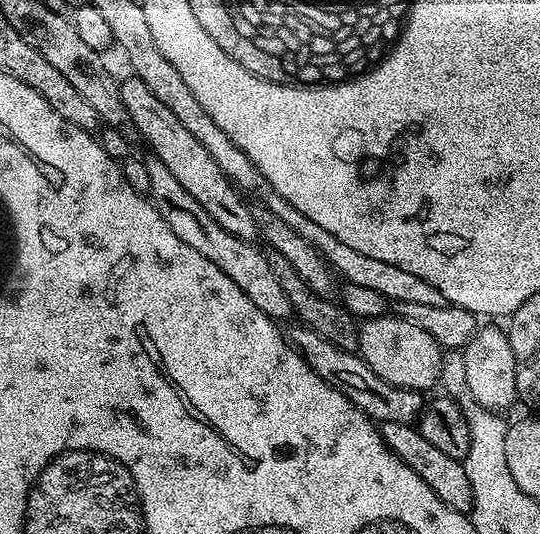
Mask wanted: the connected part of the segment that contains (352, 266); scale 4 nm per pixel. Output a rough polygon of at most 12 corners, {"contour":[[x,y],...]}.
{"contour":[[278,193],[267,208],[347,283],[440,306],[440,290],[340,242]]}

